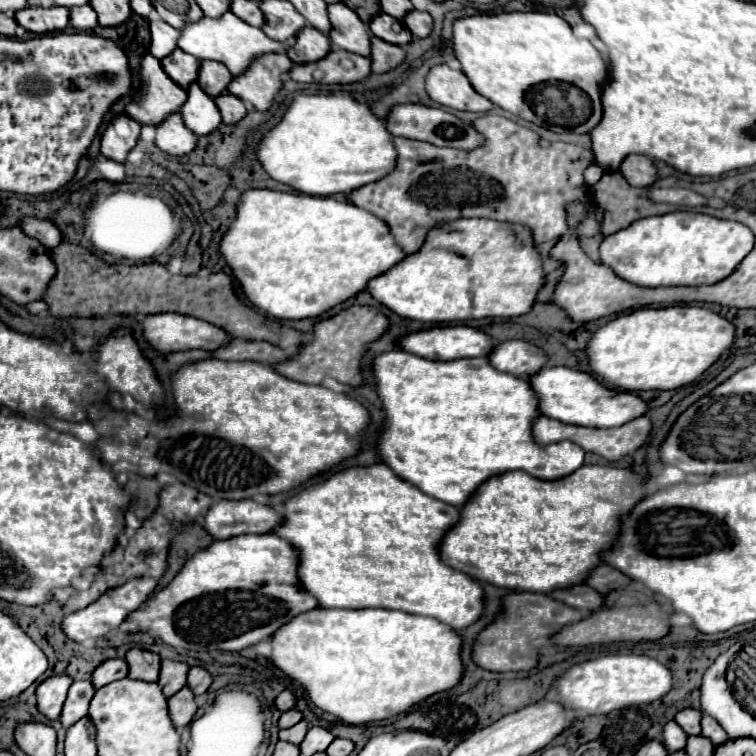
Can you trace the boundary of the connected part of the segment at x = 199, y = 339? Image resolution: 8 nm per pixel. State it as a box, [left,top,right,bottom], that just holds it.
[144,314,230,352]

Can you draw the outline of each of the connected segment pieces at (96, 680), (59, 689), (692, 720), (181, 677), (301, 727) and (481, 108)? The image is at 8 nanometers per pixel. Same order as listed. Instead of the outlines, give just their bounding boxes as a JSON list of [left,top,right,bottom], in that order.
[[92,658,128,688],[36,674,74,720],[676,708,702,736],[160,660,190,698],[280,720,308,744],[426,66,494,112]]

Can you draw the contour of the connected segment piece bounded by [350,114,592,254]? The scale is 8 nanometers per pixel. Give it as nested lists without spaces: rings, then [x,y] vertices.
[[[486,114],[472,124],[486,136],[486,144],[476,152],[436,148],[428,142],[396,138],[396,170],[388,178],[352,192],[352,204],[382,216],[392,226],[396,242],[408,254],[422,248],[432,228],[458,218],[492,218],[528,224],[538,244],[568,234],[564,206],[572,198],[584,198],[586,186],[582,172],[592,164],[592,152],[580,146],[580,164],[576,146],[572,144],[562,144],[564,148],[554,144],[552,152],[540,152],[544,148],[534,130],[496,114]]]

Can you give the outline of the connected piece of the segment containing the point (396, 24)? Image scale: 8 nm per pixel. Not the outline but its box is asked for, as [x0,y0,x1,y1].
[370,14,412,46]

